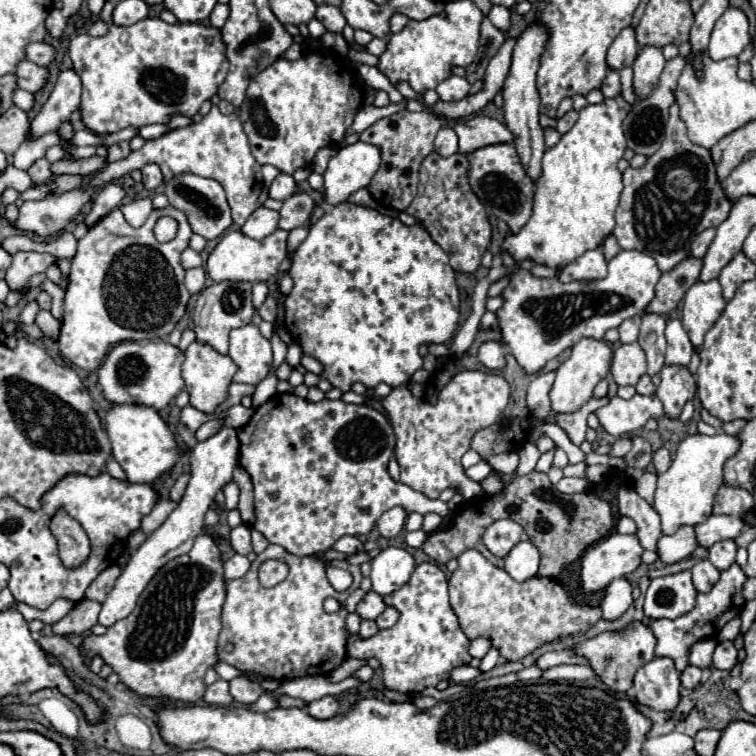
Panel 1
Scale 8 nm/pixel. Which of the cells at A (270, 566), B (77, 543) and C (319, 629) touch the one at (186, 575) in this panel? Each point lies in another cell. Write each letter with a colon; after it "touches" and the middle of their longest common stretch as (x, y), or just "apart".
A: apart
B: apart
C: touches (220, 620)

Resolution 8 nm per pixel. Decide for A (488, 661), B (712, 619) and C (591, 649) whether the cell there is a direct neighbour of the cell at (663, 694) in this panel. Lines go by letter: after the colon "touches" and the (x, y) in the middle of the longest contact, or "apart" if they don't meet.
A: apart
B: touches (672, 660)
C: touches (638, 669)

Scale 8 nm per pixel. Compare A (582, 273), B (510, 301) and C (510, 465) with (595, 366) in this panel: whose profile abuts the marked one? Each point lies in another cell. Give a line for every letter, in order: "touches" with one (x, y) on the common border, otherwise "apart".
A: apart
B: touches (586, 337)
C: apart

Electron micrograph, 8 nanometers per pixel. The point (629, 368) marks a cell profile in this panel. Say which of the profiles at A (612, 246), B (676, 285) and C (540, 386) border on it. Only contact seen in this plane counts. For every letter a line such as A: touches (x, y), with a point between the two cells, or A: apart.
A: apart
B: apart
C: apart

